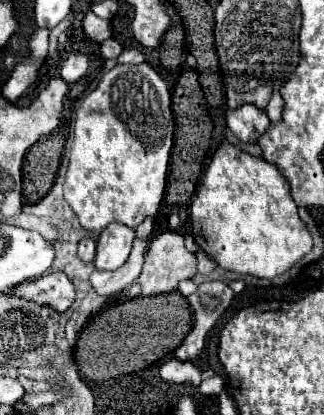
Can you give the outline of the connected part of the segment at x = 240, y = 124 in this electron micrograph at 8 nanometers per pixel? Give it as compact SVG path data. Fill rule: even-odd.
M239 106L235 110L225 112L227 126L241 142L257 142L259 134L263 134L269 128L269 118L263 110L257 106Z

